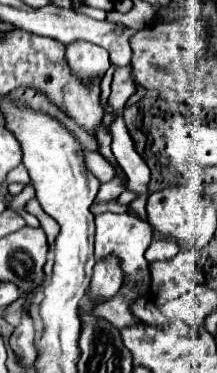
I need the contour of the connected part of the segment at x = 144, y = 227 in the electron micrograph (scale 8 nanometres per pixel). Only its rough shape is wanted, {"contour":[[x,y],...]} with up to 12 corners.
{"contour":[[96,217],[96,259],[120,257],[124,281],[150,289],[148,221]]}

